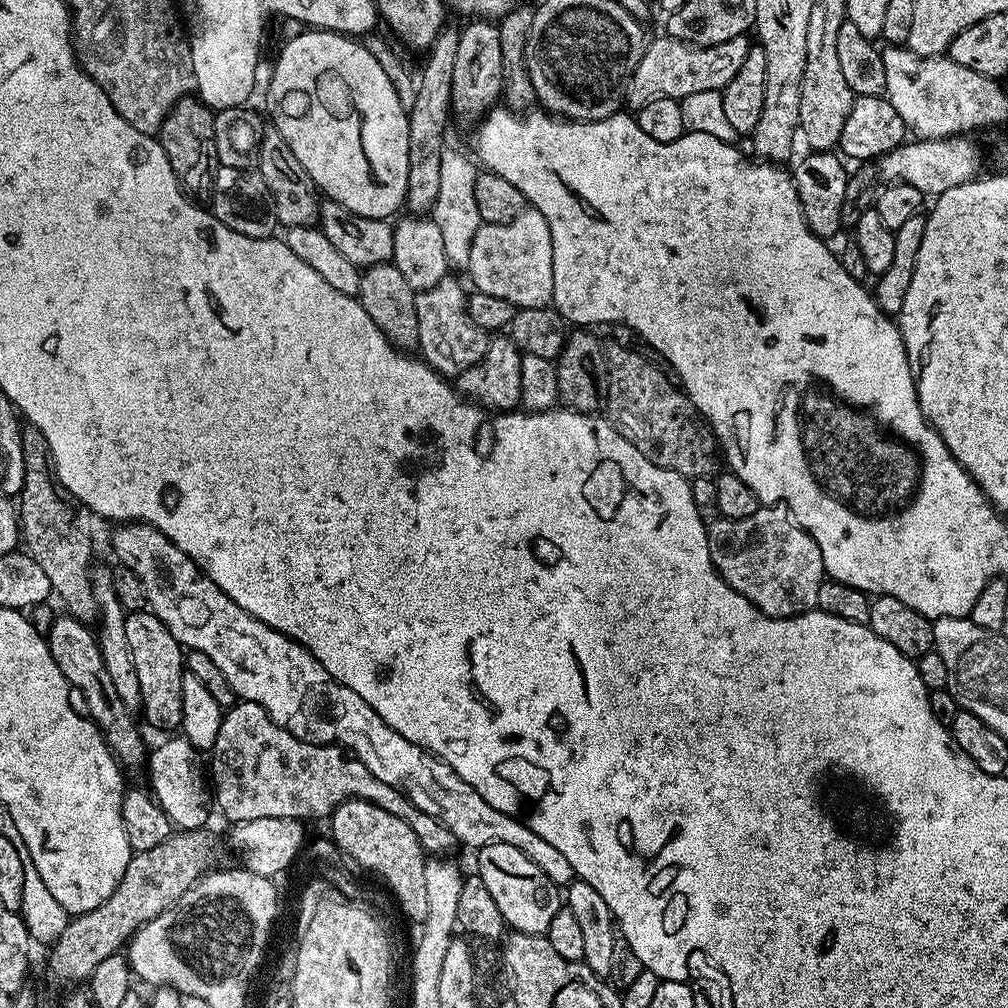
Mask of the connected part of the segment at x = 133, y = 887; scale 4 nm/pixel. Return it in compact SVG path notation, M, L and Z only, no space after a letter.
M173 831L172 835L158 842L158 846L133 854L114 894L110 894L102 906L94 906L94 910L81 912L69 919L66 930L62 930L50 948L50 987L60 988L63 984L76 986L79 980L87 981L103 959L117 955L143 924L173 908L178 898L182 898L182 894L193 888L196 881L213 867L212 840L207 836L207 831L183 831Z

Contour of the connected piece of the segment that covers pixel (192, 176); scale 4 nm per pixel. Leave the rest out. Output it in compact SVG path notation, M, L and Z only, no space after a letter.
M199 95L183 96L170 114L162 122L158 139L162 150L166 150L166 158L170 158L170 166L180 180L181 188L189 193L197 194L209 187L217 167L216 139L214 138L214 122L216 112L200 101Z

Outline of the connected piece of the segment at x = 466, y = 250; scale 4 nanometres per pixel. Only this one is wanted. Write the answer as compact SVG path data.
M446 148L442 154L441 181L438 185L438 197L435 198L430 218L441 231L442 242L448 263L451 267L466 270L469 266L470 247L474 235L483 224L478 212L478 202L475 201L474 184L477 182L479 171L473 162L458 150Z

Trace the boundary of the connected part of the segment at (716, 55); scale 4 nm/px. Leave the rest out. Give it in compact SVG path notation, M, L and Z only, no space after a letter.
M667 34L649 39L646 50L642 54L642 62L634 70L628 83L627 107L638 110L646 106L646 102L654 102L654 98L674 98L685 100L690 94L699 94L701 90L721 91L738 74L742 62L746 62L746 54L750 47L747 35L730 38L730 42L722 42L718 46L695 48Z

